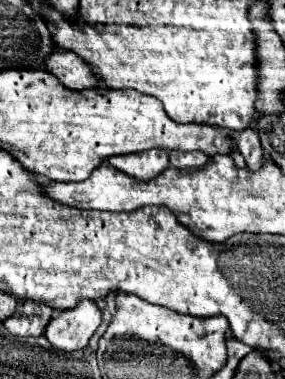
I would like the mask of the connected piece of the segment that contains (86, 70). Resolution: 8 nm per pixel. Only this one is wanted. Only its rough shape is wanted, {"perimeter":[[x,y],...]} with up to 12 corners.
{"perimeter":[[73,52],[45,58],[49,70],[69,90],[99,86],[99,78]]}

